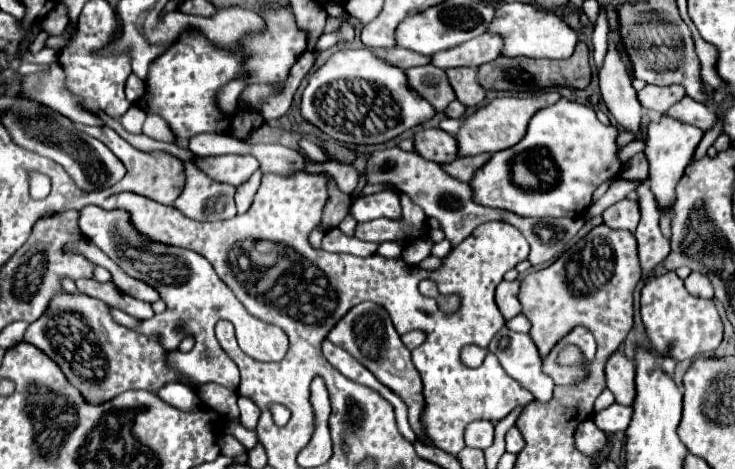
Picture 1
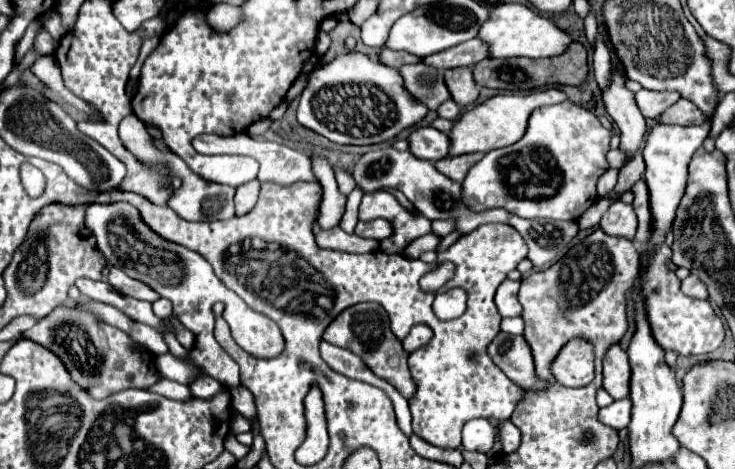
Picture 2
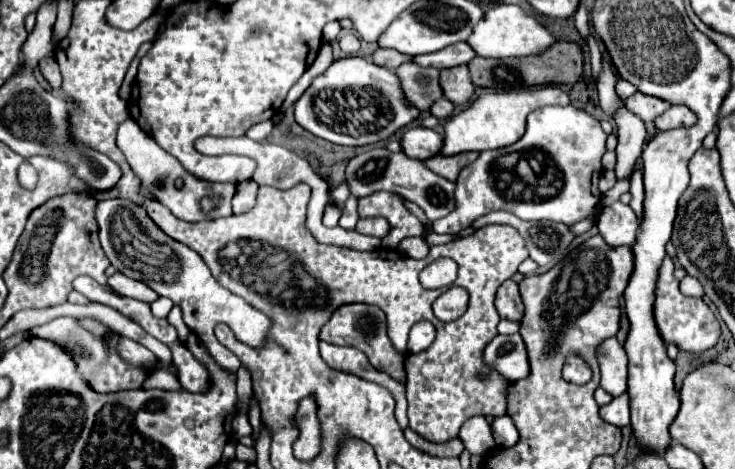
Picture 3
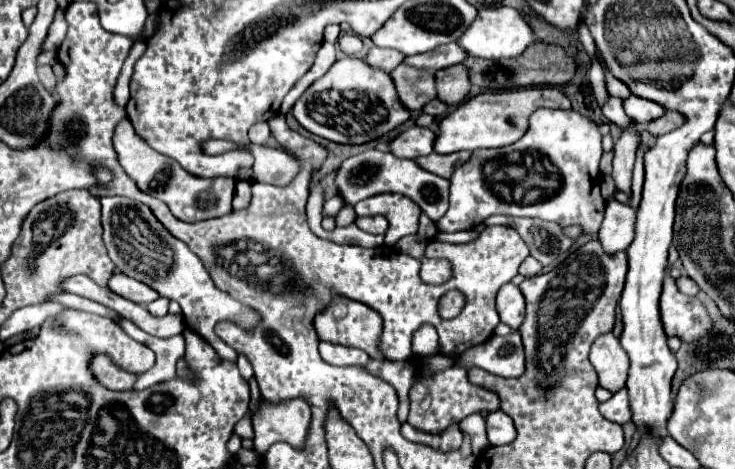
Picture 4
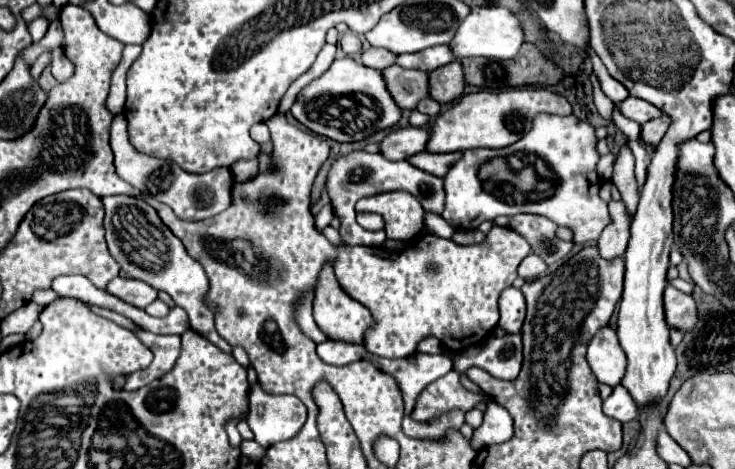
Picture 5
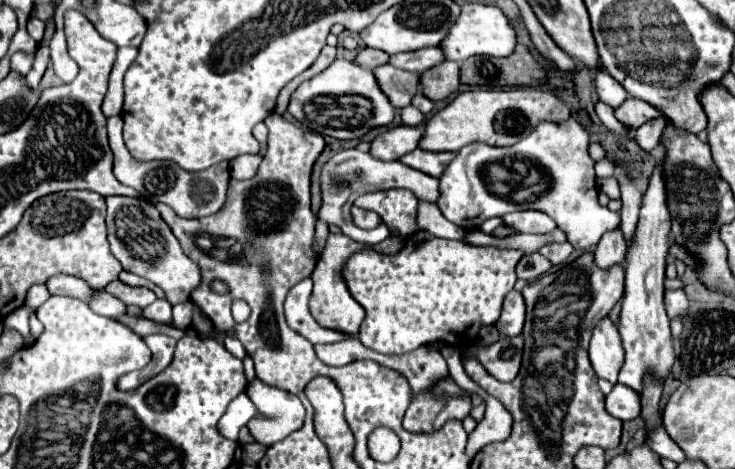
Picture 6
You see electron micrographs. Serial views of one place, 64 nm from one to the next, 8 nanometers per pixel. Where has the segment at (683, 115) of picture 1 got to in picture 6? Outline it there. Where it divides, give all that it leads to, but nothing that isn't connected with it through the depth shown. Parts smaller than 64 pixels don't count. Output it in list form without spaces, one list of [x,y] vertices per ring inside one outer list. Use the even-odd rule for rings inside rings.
[[[660,116],[656,120],[650,120],[650,122],[642,124],[636,130],[634,138],[636,138],[636,142],[642,150],[654,150],[660,144],[660,136],[662,136],[664,128],[666,128],[666,120]]]

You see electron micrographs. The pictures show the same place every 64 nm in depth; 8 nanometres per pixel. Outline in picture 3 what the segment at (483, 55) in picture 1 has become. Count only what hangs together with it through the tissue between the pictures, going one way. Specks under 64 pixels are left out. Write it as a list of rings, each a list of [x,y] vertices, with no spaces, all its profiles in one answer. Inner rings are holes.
[[[458,42],[458,44],[452,44],[452,46],[444,48],[444,50],[432,52],[432,54],[416,56],[414,62],[420,64],[420,66],[434,66],[434,68],[442,70],[442,68],[468,64],[472,58],[476,58],[476,52],[472,50],[472,46],[466,44],[466,42]]]

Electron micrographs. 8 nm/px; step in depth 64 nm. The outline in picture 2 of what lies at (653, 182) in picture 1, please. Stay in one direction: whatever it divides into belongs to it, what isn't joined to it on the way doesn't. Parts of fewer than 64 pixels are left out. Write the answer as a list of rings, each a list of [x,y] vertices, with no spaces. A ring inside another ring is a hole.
[[[710,122],[702,126],[670,126],[670,124],[656,124],[646,138],[646,148],[642,150],[646,160],[646,184],[650,190],[650,206],[652,206],[652,218],[654,218],[654,234],[648,248],[656,248],[664,242],[666,232],[672,226],[676,206],[684,194],[686,178],[688,178],[688,162],[692,154],[702,146],[710,132]]]

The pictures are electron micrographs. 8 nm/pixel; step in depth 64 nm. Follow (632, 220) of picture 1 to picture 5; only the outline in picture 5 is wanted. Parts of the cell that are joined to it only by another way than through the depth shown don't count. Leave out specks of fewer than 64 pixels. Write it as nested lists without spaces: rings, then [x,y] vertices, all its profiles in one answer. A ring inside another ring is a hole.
[[[614,200],[608,202],[608,210],[610,210],[610,224],[608,228],[604,228],[596,244],[600,248],[602,258],[612,260],[626,252],[632,216],[628,216],[628,210],[624,208],[622,202],[614,202]]]

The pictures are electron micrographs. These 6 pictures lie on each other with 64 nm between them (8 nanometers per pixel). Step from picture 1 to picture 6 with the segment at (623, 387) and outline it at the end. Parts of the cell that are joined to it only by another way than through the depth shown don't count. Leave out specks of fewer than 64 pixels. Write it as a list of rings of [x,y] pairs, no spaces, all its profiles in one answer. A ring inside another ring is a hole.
[[[602,318],[600,324],[596,324],[588,354],[596,376],[608,380],[610,384],[616,384],[618,372],[624,364],[624,350],[618,328],[610,318]]]

